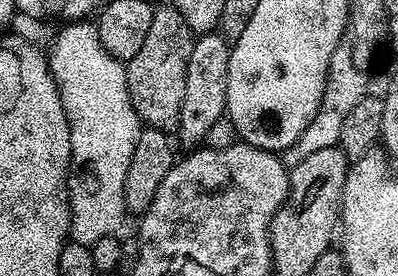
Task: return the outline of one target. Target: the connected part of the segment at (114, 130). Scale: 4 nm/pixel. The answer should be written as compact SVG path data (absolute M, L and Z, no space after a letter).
M72 20L56 34L52 51L47 51L48 67L56 81L56 87L70 124L70 144L72 145L72 168L68 176L68 199L72 209L71 241L92 247L103 238L111 238L124 222L124 214L129 213L124 199L126 192L126 172L130 172L130 156L134 156L134 144L142 123L128 91L128 71L125 63L118 61L106 48L98 36L98 28L92 20Z

